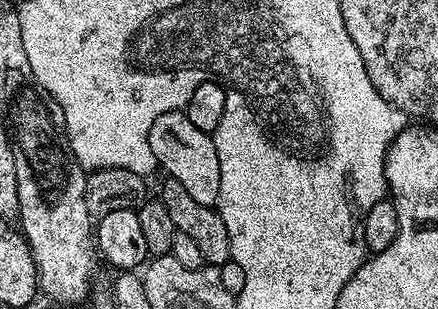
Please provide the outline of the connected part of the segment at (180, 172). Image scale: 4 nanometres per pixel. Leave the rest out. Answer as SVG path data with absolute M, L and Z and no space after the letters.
M182 110L168 111L160 114L152 122L151 129L148 131L148 145L152 160L159 167L161 165L170 178L179 181L193 201L197 201L201 205L214 206L216 204L219 185L219 157L213 138L208 132L197 129Z

